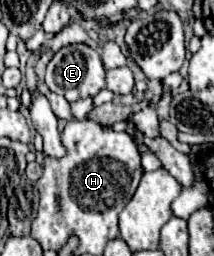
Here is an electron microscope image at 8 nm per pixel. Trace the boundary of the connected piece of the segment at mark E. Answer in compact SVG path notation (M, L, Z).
M76 43L76 45L66 45L60 51L56 51L46 67L46 85L50 91L64 95L70 103L84 97L94 97L98 91L106 87L104 65L102 65L98 49L92 49L84 43Z

